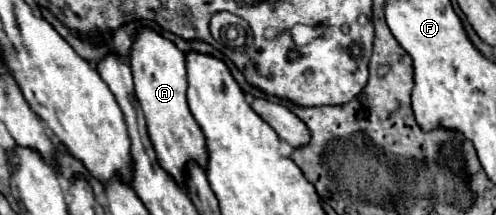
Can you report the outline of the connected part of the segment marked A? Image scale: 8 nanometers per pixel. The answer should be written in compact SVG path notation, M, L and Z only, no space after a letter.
M140 27L134 35L130 49L130 67L134 75L134 93L146 117L148 135L156 149L160 165L178 181L184 183L186 163L196 159L206 167L206 143L200 135L200 127L192 119L186 103L186 63L184 53L164 35L156 33L150 27Z

